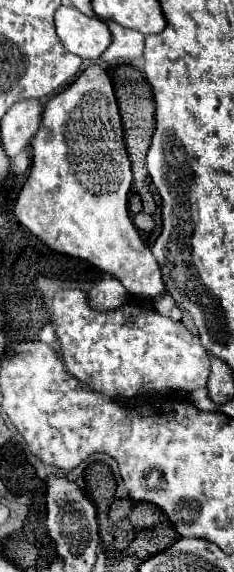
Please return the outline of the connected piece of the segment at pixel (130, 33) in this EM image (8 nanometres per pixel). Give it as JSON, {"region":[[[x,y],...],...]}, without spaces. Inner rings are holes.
{"region":[[[109,20],[107,26],[111,30],[113,42],[111,42],[111,46],[101,56],[105,62],[115,60],[115,58],[135,60],[135,58],[141,58],[143,56],[143,40],[145,40],[145,36],[141,32],[123,28],[123,26],[115,24],[113,20]]]}

